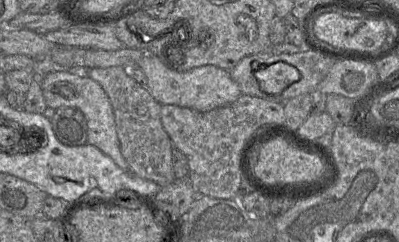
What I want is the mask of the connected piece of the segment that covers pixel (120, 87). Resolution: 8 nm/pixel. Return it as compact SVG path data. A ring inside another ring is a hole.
M95 67L83 71L98 82L109 97L120 150L129 165L129 171L137 177L156 182L160 187L176 181L172 165L173 142L160 118L162 105L154 99L147 88L143 88L135 81L127 67Z

